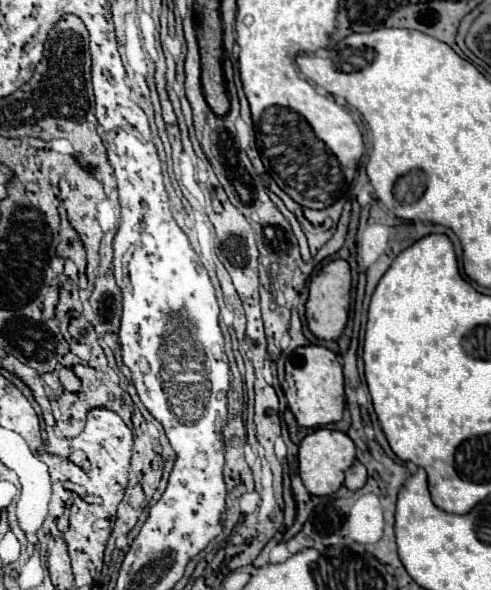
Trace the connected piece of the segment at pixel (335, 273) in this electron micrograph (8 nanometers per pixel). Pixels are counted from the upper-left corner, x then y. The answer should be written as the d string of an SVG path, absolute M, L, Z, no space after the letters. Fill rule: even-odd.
M332 260L310 280L310 296L306 302L306 322L310 332L320 340L338 340L350 310L350 266L346 260Z

